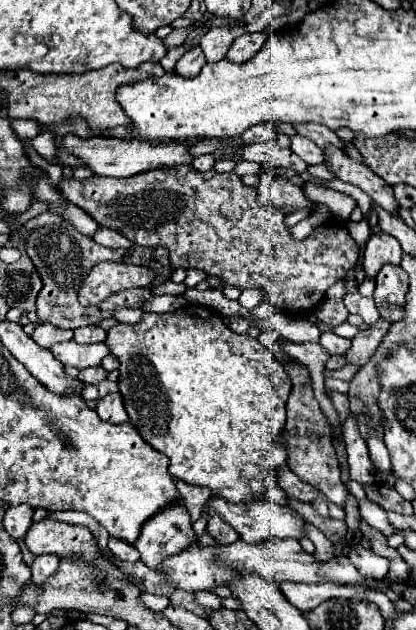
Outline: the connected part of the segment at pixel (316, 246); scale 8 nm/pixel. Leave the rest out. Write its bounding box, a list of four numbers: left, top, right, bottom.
[59,165,359,315]

